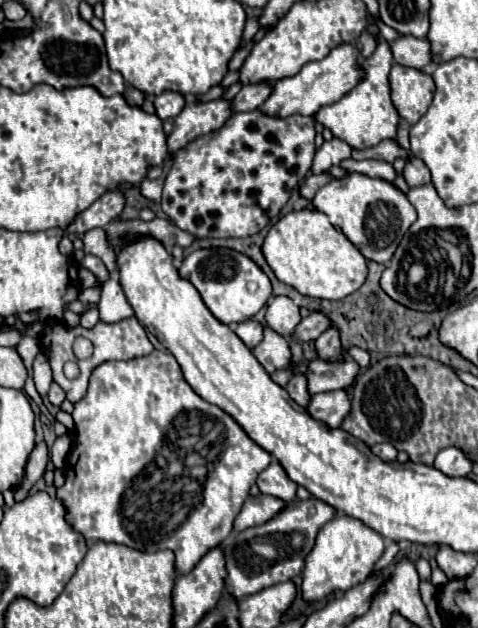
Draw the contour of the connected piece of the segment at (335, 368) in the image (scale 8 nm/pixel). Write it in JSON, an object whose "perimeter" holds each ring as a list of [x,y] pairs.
{"perimeter":[[[342,356],[338,360],[312,360],[308,364],[308,390],[310,394],[350,388],[360,374],[360,366],[354,358]]]}

